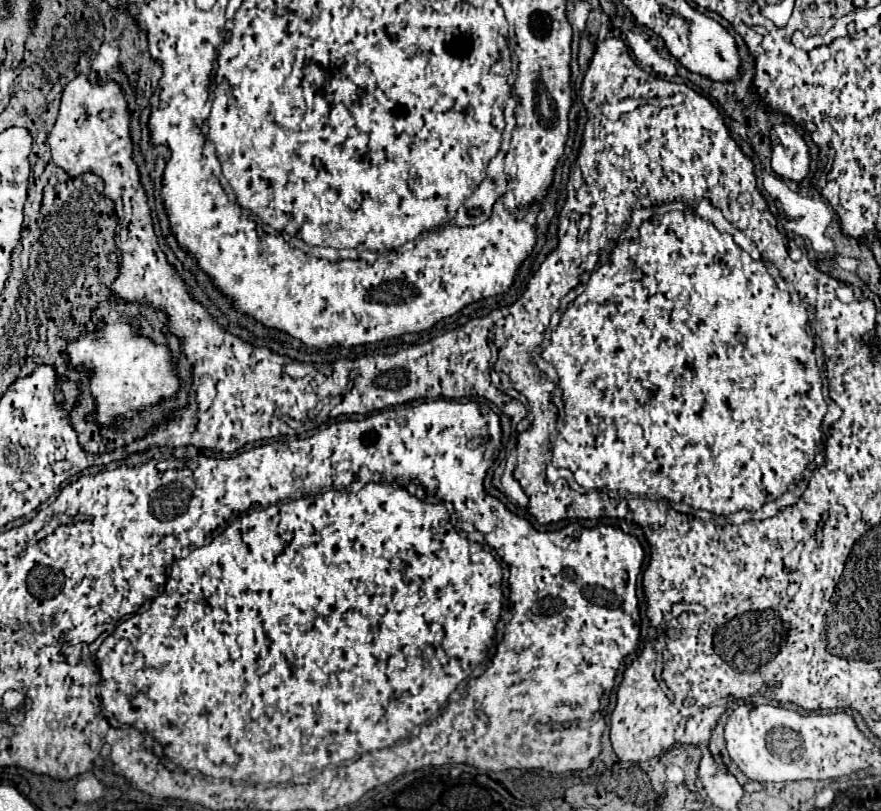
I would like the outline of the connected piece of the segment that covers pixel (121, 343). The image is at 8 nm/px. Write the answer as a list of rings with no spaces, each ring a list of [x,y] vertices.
[[[125,315],[113,323],[99,321],[95,331],[79,335],[79,339],[67,341],[65,353],[71,369],[85,371],[89,379],[89,393],[95,401],[95,411],[85,421],[97,423],[101,429],[121,431],[123,421],[131,421],[141,411],[161,401],[173,399],[179,393],[181,377],[177,363],[171,357],[167,345],[157,345],[153,339],[133,329],[133,317]]]

